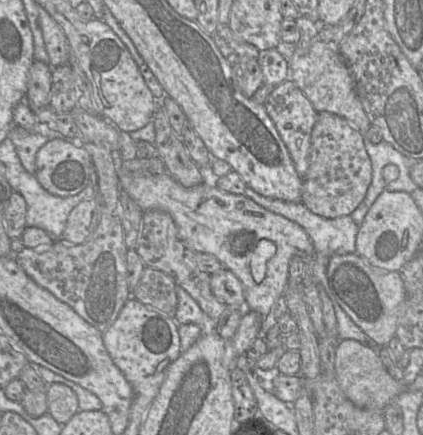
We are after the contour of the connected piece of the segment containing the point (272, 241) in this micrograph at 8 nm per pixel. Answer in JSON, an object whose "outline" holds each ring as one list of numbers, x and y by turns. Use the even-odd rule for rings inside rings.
{"outline":[[120,162,120,168,118,168,120,189,122,191,125,191,138,204,138,206,142,209,143,212,149,210,161,210,167,212,173,218,178,230,179,237,184,242,184,244,196,252,214,255,228,270,233,272,243,285,244,297,246,302,244,309,250,309,252,311,258,312,265,320,268,317,268,315,272,312,274,304,276,303,278,298,284,294,289,284,289,266,292,258,294,256,302,256,302,257,314,256,314,251,315,251,314,245,309,235,304,230,304,228,301,227,296,222,291,221,282,215,276,214,274,212,265,209,264,207,260,206,255,201,247,197,245,194,232,194,218,189,214,184,214,179,213,179,214,176,211,171,211,166,210,166,210,176,212,180,206,179,203,183,199,185,186,188,181,184,179,184,167,172,153,174,153,175,134,174,125,170,121,170,121,162]]}

